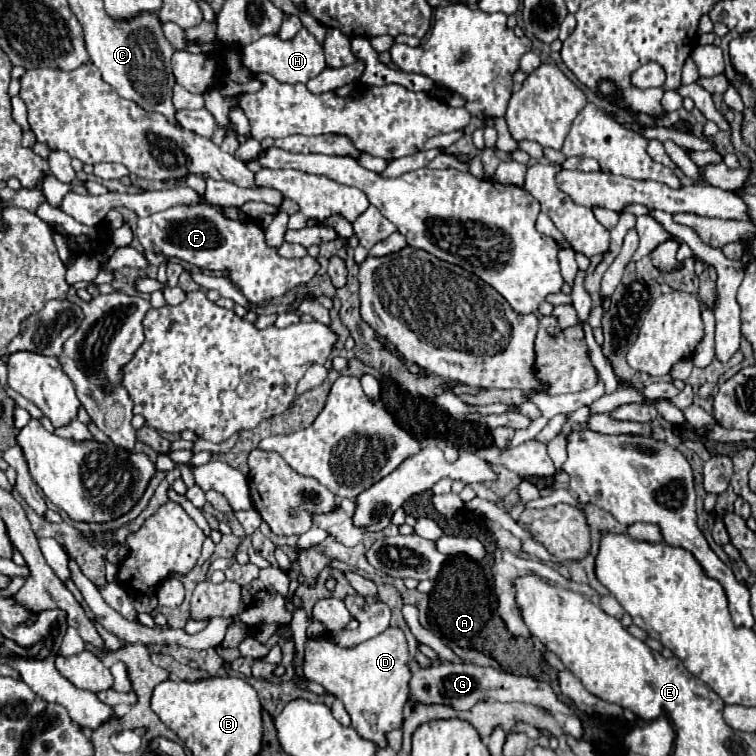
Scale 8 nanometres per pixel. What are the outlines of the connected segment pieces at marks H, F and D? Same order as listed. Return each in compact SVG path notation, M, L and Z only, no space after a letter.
M301 28L297 36L287 42L283 42L279 36L263 36L253 44L241 48L239 54L241 54L243 66L247 66L253 74L269 72L279 82L287 82L287 84L299 84L299 82L307 84L311 78L319 76L327 68L321 44L315 40L311 32L307 32L307 28Z
M175 206L171 210L139 218L137 240L145 250L153 250L163 256L177 256L185 262L193 262L207 270L227 270L231 282L241 288L241 294L249 302L267 302L297 286L307 286L319 270L319 262L311 256L287 260L277 254L275 248L265 244L263 228L247 218L243 222L229 220L223 216L219 206Z
M389 626L375 638L369 638L357 646L339 646L331 638L307 638L303 654L303 674L321 684L329 694L345 704L351 716L351 726L359 736L373 740L377 746L387 746L385 734L389 730L401 728L403 706L409 698L409 648L401 628Z

